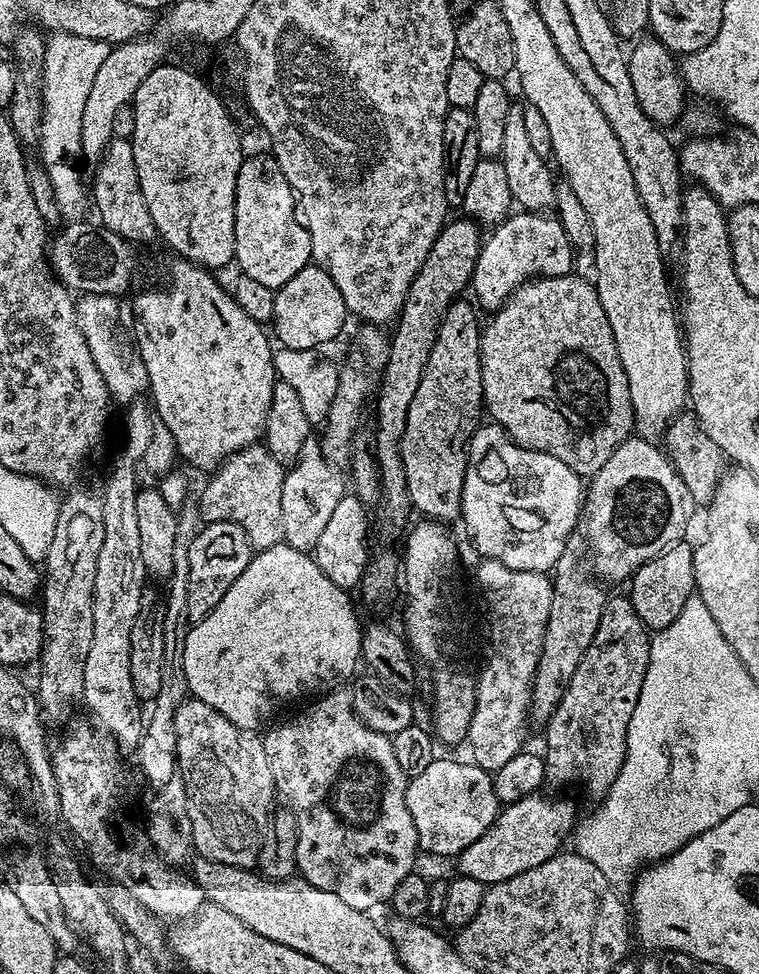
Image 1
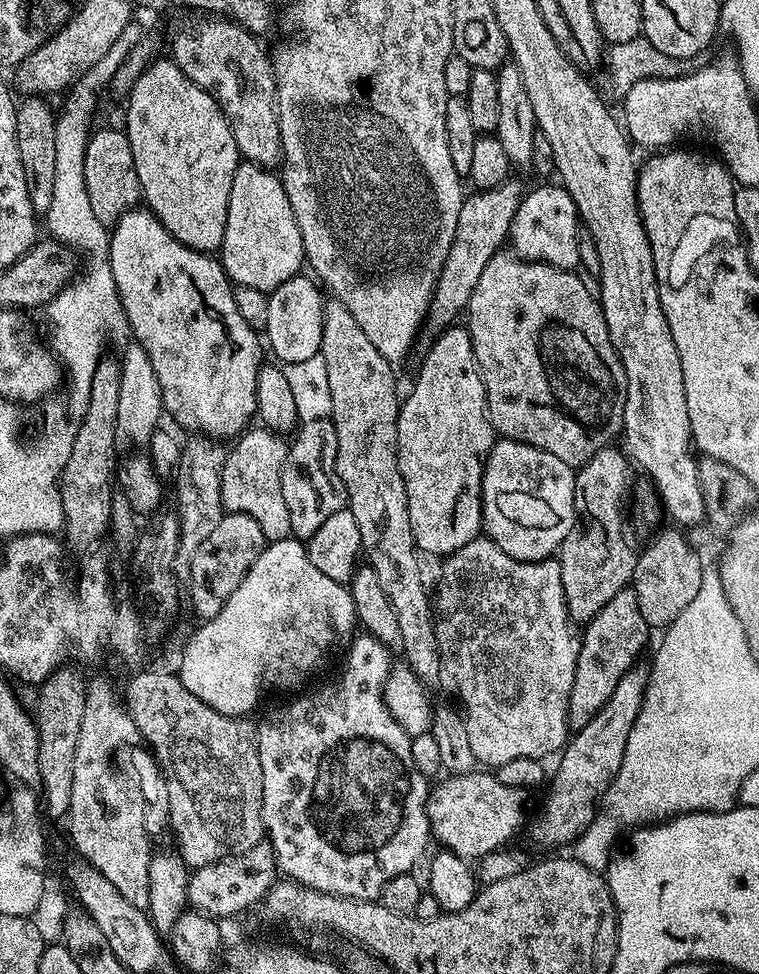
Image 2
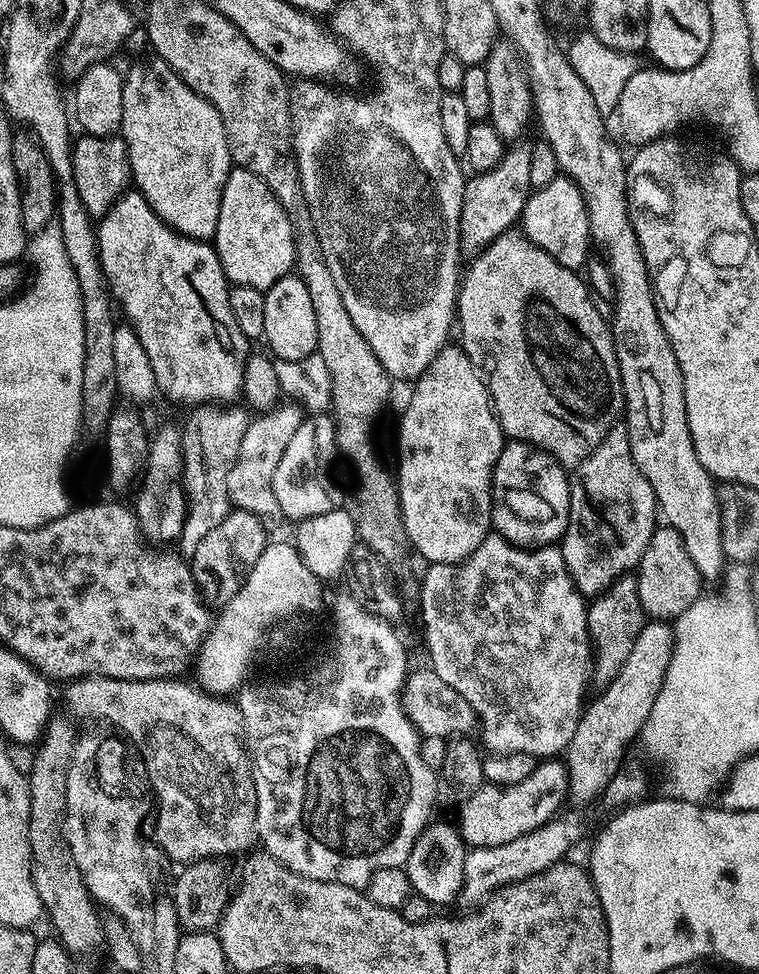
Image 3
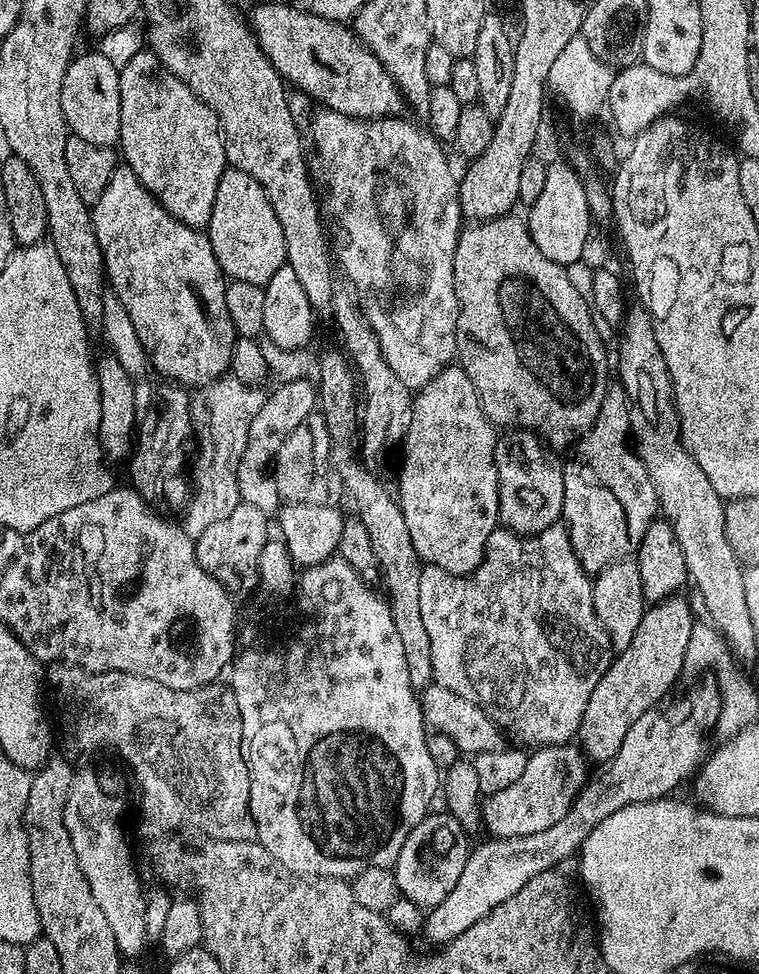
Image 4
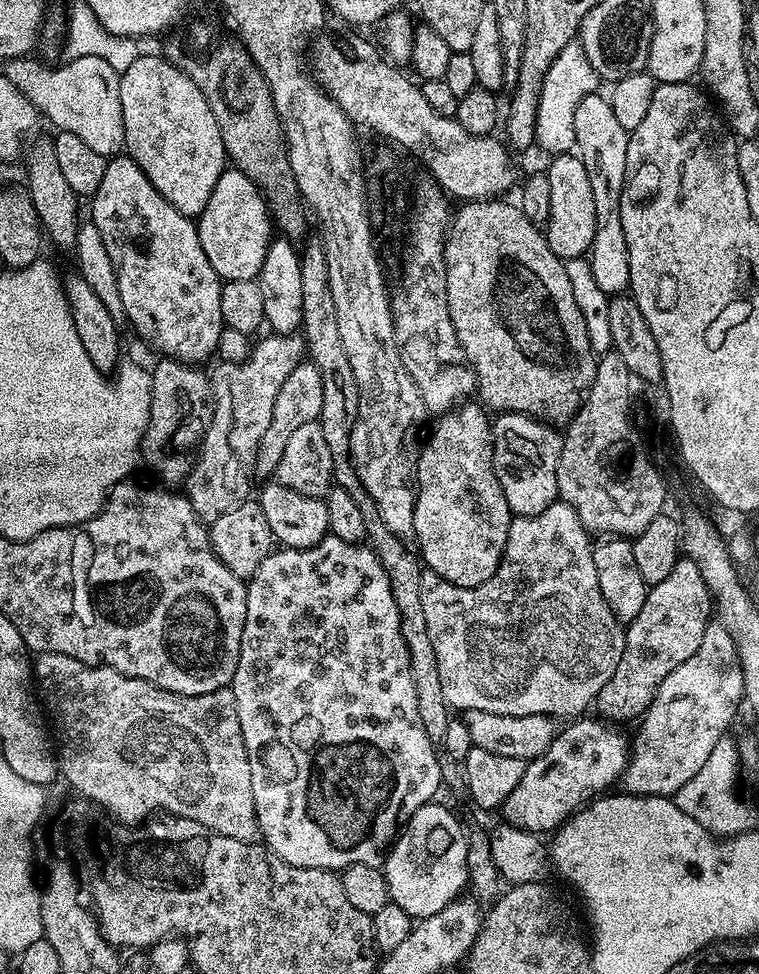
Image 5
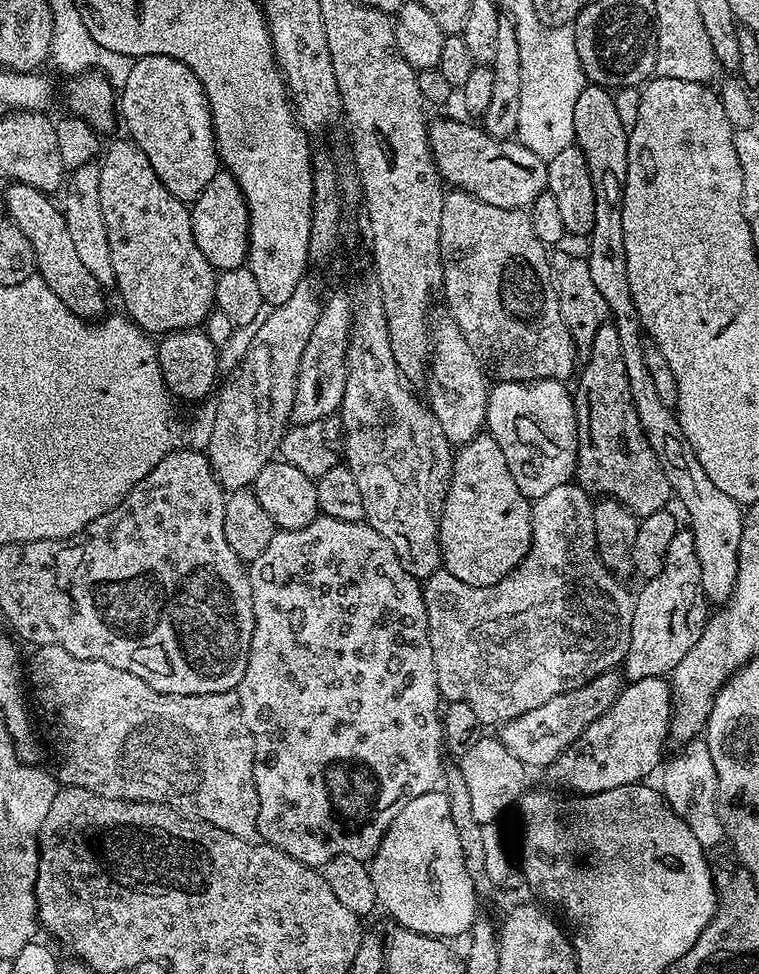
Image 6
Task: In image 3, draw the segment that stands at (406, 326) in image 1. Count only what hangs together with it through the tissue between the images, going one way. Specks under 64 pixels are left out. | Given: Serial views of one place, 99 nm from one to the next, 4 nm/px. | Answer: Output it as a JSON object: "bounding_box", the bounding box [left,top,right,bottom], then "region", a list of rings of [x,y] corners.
{"bounding_box":[460,138,533,253],"region":[[[517,138],[505,147],[500,160],[485,172],[469,175],[464,182],[462,214],[460,215],[460,246],[465,253],[479,253],[485,245],[502,233],[524,214],[524,202],[530,184],[530,154],[533,141]]]}

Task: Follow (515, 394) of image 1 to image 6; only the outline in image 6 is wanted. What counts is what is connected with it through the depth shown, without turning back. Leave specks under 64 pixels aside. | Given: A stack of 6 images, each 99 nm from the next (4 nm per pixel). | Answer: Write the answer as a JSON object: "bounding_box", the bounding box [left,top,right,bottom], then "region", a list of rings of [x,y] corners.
{"bounding_box":[440,190,578,382],"region":[[[452,190],[445,195],[444,201],[442,202],[442,226],[440,227],[440,261],[444,267],[444,283],[442,285],[442,293],[444,292],[444,300],[448,303],[446,308],[447,315],[454,318],[454,322],[458,322],[458,329],[462,332],[462,337],[466,338],[466,343],[473,350],[476,359],[480,360],[481,364],[489,373],[492,372],[496,375],[497,381],[502,380],[523,380],[525,382],[529,380],[559,380],[561,382],[567,381],[568,375],[575,373],[578,368],[578,359],[574,338],[571,337],[570,330],[567,329],[566,322],[562,320],[562,314],[559,313],[559,294],[557,292],[557,281],[554,279],[554,272],[552,276],[552,264],[548,261],[549,249],[542,243],[538,238],[538,234],[534,234],[534,226],[530,226],[530,218],[528,212],[518,208],[499,208],[498,206],[490,206],[486,202],[482,202],[478,198],[474,198],[470,194],[459,190]]]}

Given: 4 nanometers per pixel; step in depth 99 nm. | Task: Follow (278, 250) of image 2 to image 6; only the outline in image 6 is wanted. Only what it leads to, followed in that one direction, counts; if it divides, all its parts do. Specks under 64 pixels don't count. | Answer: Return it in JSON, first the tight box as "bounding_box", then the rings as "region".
{"bounding_box":[190,170,248,272],"region":[[[227,170],[216,172],[200,197],[191,201],[190,211],[194,242],[198,250],[206,254],[213,268],[225,272],[231,268],[245,267],[248,258],[248,207],[232,173]]]}

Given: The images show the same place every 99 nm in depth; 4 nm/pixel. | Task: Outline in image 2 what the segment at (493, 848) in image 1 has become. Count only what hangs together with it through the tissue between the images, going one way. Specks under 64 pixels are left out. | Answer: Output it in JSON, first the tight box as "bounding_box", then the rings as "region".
{"bounding_box":[526,666,649,848],"region":[[[634,666],[624,675],[622,682],[614,686],[614,694],[610,694],[598,714],[594,714],[594,718],[590,718],[586,726],[575,729],[574,735],[559,753],[560,765],[547,781],[548,793],[544,796],[544,805],[533,820],[531,817],[526,828],[534,843],[541,844],[544,848],[556,848],[559,844],[571,845],[596,817],[604,791],[610,786],[610,782],[614,782],[618,766],[622,766],[630,730],[634,730],[638,710],[648,689],[649,669],[640,667]]]}

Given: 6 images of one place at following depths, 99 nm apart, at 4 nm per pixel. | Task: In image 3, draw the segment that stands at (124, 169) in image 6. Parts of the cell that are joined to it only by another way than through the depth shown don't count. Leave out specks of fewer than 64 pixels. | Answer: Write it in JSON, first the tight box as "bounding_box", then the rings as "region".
{"bounding_box":[96,191,250,406],"region":[[[125,191],[110,206],[110,210],[105,216],[99,217],[96,230],[96,241],[100,247],[100,261],[102,270],[108,279],[108,288],[112,291],[112,299],[118,305],[119,311],[125,312],[127,323],[132,325],[132,329],[138,334],[138,342],[142,342],[142,347],[146,349],[146,358],[150,358],[150,366],[154,366],[154,378],[156,387],[161,393],[165,392],[172,400],[177,400],[180,404],[187,406],[199,406],[201,404],[211,404],[213,402],[232,402],[240,396],[242,386],[242,370],[250,355],[250,341],[244,337],[242,330],[238,330],[238,322],[234,322],[234,314],[230,310],[230,294],[228,279],[222,270],[222,262],[218,258],[215,247],[211,243],[202,240],[191,240],[189,236],[181,236],[180,233],[169,228],[154,214],[154,210],[146,202],[146,198],[138,191]]]}

